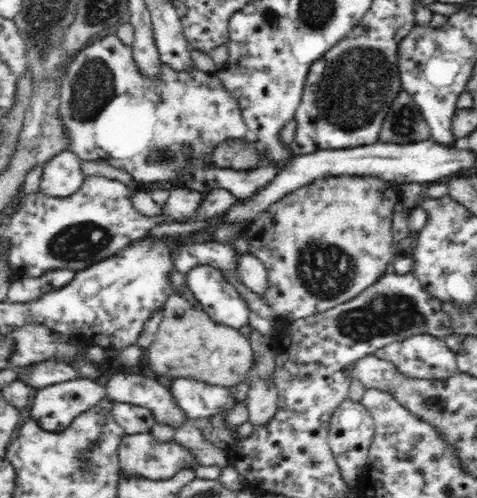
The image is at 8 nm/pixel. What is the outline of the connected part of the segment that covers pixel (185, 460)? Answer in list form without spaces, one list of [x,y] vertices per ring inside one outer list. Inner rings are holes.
[[[150,432],[125,435],[117,452],[127,478],[169,479],[192,464],[186,447],[173,440],[160,442]]]

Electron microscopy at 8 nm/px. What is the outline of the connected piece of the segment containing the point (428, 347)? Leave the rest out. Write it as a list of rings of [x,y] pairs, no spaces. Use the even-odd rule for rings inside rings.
[[[428,333],[412,335],[402,342],[393,342],[384,348],[378,349],[376,357],[391,362],[392,365],[402,371],[402,374],[417,379],[447,379],[459,373],[456,353],[446,344],[444,339],[432,337]]]

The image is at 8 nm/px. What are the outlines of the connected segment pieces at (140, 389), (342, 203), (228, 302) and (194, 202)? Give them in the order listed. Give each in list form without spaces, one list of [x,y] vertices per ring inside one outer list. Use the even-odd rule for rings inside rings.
[[[132,373],[114,374],[105,385],[108,398],[121,403],[134,403],[151,410],[154,424],[168,425],[176,430],[191,419],[180,408],[166,383]]]
[[[329,175],[298,187],[248,223],[242,232],[248,250],[266,267],[268,287],[262,299],[285,321],[306,318],[348,302],[368,290],[392,264],[392,212],[398,202],[396,184],[368,175]]]
[[[210,265],[192,266],[187,274],[188,287],[209,317],[226,326],[239,329],[248,325],[250,309],[236,288],[224,279],[221,270]]]
[[[174,187],[169,190],[168,200],[163,204],[162,213],[172,218],[172,222],[184,221],[196,213],[200,202],[203,202],[202,192],[185,187]]]

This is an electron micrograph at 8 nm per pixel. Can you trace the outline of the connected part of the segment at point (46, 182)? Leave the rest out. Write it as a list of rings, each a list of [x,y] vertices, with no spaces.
[[[72,152],[51,158],[43,166],[38,191],[52,198],[66,198],[74,194],[86,178],[80,162],[80,157]]]

